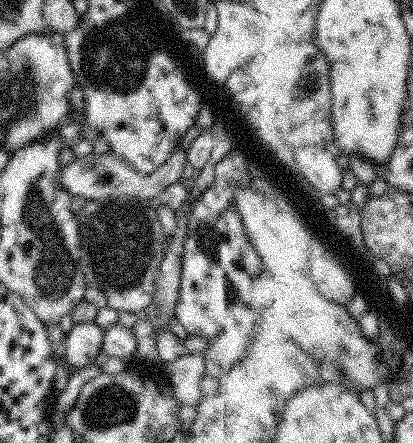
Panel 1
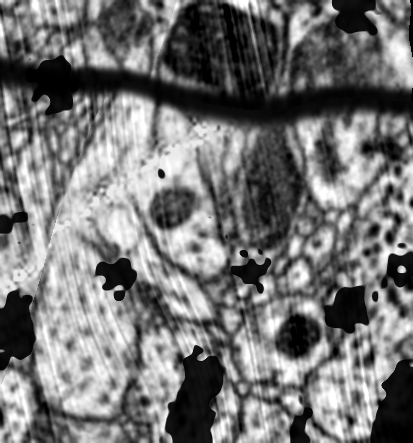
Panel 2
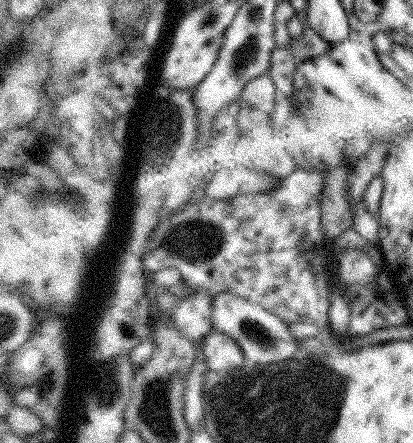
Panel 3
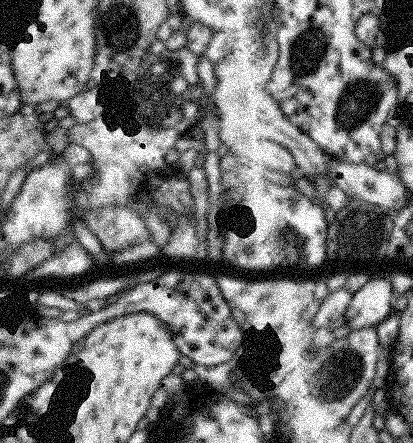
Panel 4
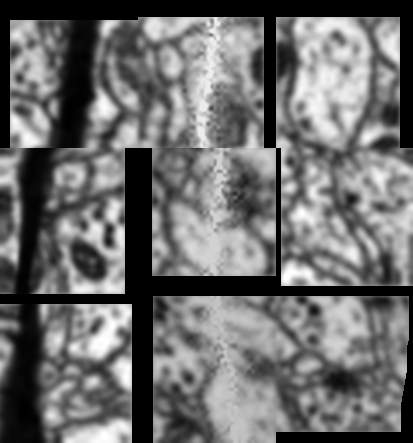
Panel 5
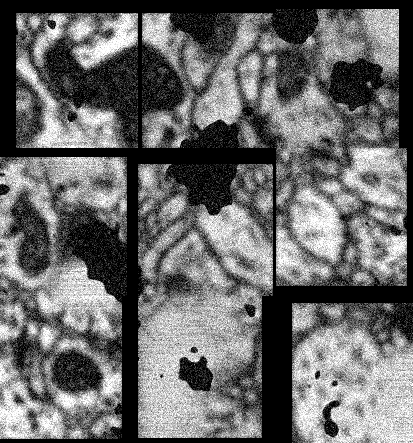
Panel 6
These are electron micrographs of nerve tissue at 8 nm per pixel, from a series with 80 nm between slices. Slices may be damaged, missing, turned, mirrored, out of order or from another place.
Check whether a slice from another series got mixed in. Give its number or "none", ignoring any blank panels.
3

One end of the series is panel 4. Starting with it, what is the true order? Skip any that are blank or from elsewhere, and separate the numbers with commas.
4, 5, 1, 6, 2

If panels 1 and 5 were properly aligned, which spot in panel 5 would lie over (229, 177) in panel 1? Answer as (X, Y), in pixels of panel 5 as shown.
(114, 170)

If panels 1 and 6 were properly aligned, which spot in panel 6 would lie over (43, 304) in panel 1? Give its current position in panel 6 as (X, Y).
(20, 280)

